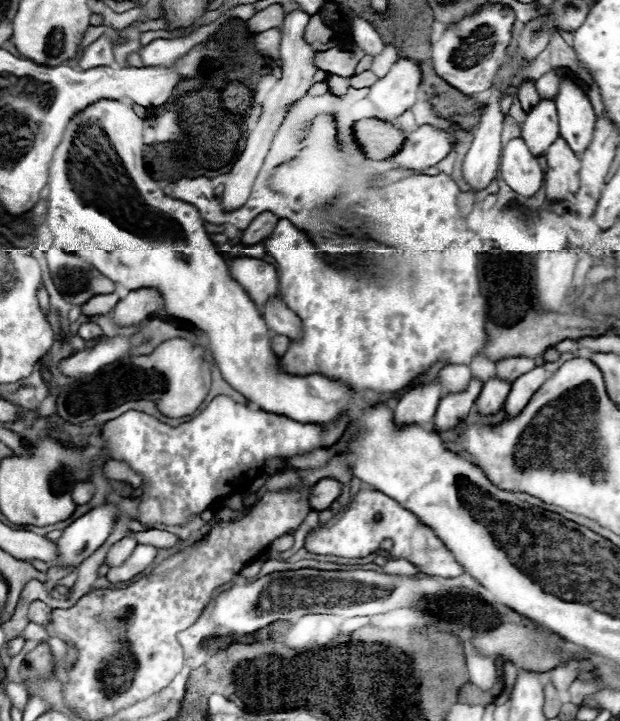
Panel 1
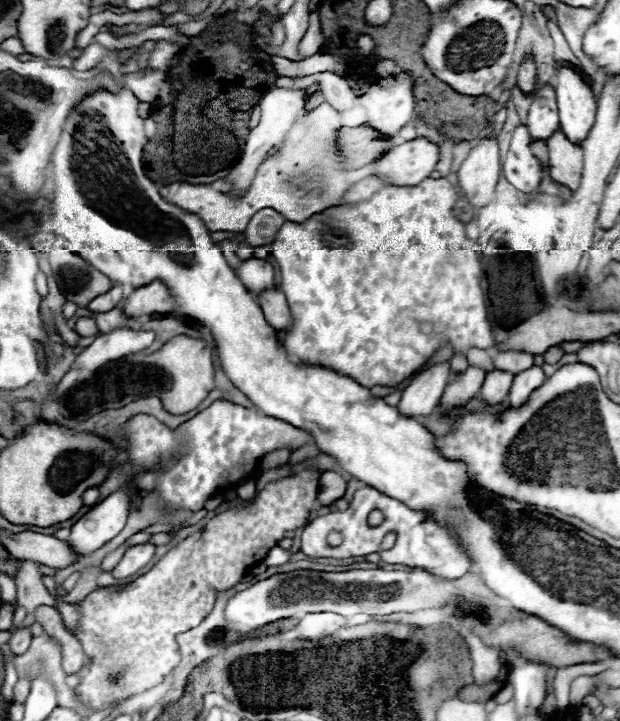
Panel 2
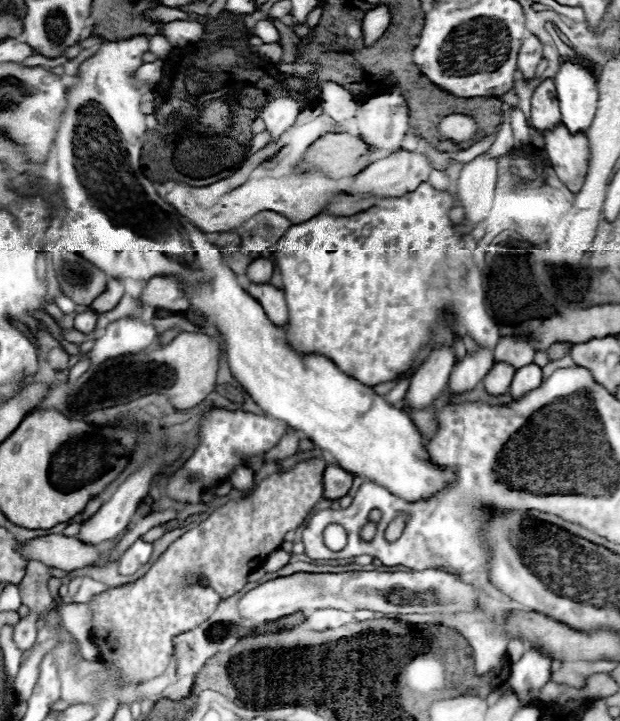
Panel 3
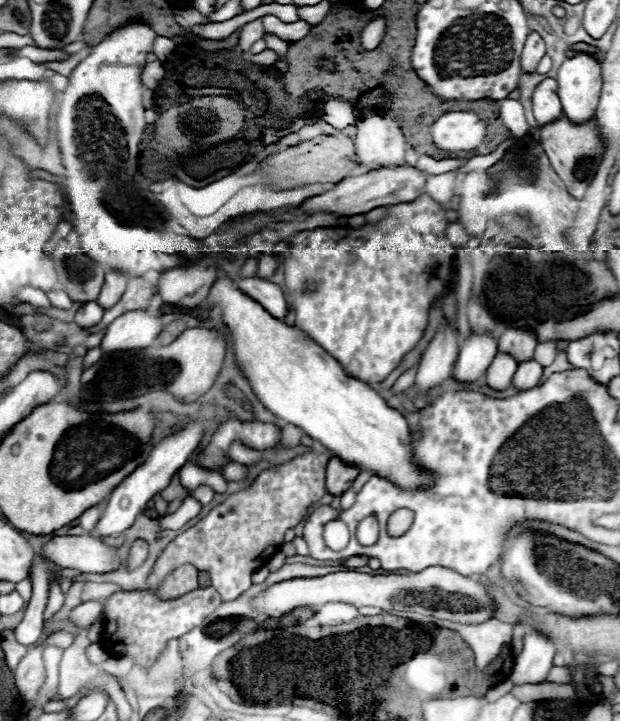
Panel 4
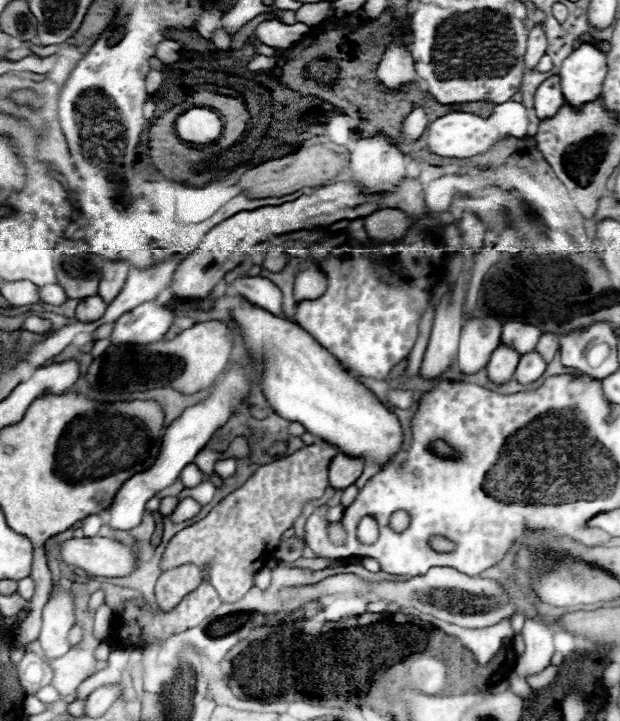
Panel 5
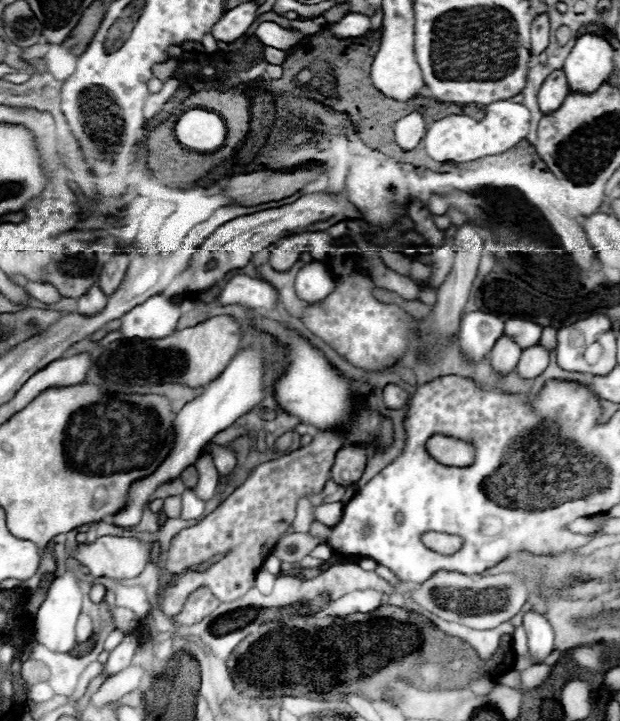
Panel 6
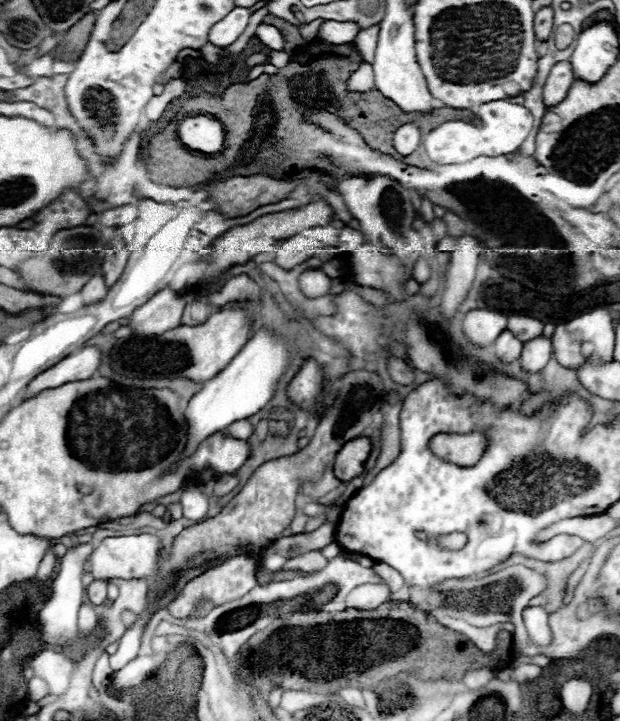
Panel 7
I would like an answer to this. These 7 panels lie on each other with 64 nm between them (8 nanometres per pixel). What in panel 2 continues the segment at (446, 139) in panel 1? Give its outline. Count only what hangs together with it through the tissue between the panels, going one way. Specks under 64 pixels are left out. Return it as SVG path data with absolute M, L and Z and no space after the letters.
M414 138L394 146L378 164L378 174L388 176L392 184L414 184L428 178L440 160L440 148L428 138Z

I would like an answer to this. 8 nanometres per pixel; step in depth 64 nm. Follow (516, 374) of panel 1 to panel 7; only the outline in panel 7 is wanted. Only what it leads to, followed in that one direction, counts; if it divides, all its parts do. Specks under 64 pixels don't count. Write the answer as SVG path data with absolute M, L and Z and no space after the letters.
M512 314L512 316L508 316L508 324L506 324L506 328L508 328L508 330L510 330L522 344L526 344L526 342L530 342L530 340L534 340L534 338L538 338L538 336L542 334L544 324L538 322L536 318L528 318L528 316Z

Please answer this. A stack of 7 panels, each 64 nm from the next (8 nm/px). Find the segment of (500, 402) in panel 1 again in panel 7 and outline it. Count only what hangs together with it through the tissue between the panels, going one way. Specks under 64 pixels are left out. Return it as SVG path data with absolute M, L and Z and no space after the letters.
M504 330L496 342L494 342L494 350L496 350L496 356L504 362L504 364L510 364L514 360L520 358L520 352L522 352L522 342L508 330Z

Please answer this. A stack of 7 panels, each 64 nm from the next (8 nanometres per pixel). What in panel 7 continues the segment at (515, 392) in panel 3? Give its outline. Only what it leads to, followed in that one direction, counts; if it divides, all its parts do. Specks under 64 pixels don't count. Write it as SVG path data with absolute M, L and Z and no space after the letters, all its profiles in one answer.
M538 336L524 344L520 354L520 366L524 372L540 372L552 356L552 344L548 338Z

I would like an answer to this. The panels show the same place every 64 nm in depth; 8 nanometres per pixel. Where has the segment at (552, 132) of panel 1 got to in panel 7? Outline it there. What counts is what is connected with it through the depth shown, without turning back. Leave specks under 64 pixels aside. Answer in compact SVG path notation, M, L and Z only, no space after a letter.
M558 62L550 70L546 84L544 84L544 90L542 90L544 106L552 108L552 106L560 104L566 98L572 82L574 82L574 76L572 76L572 70L570 70L570 62Z

